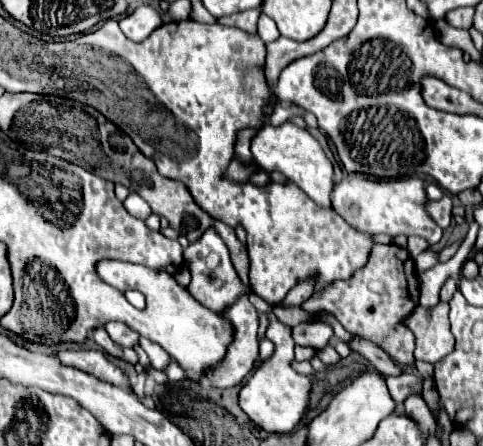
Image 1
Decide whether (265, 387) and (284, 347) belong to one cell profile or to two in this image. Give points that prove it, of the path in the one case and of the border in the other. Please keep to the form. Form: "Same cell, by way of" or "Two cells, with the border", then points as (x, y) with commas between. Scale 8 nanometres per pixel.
Same cell, by way of (274, 367)

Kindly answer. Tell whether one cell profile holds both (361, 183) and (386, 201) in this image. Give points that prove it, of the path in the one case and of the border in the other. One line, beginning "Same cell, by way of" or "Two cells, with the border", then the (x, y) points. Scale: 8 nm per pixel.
Same cell, by way of (374, 192)

